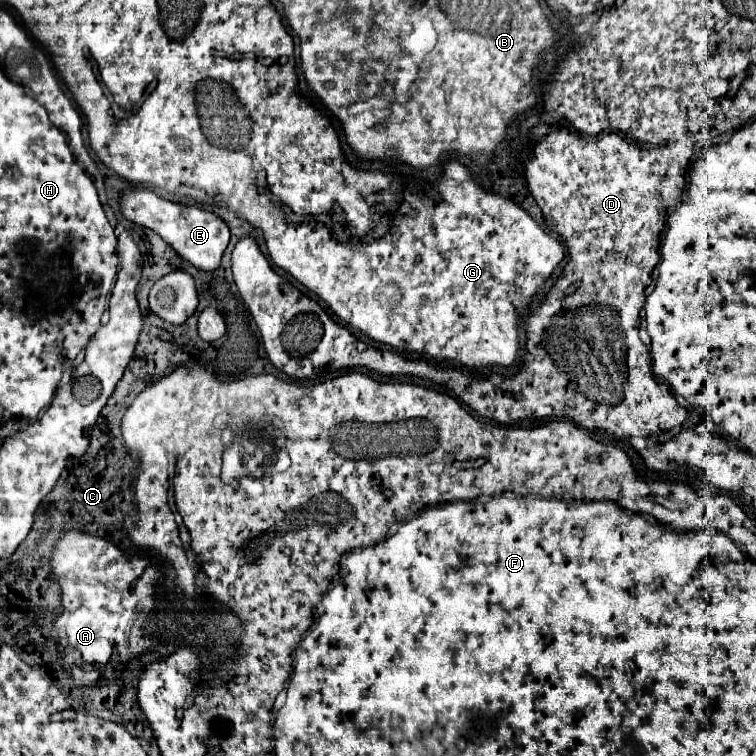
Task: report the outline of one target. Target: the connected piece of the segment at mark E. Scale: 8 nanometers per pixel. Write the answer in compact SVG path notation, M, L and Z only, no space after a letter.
M126 189L120 195L118 203L120 203L122 215L128 221L156 231L166 243L174 247L174 251L182 259L190 261L194 267L202 271L214 271L220 265L222 253L230 241L230 229L216 213L204 211L194 205L182 205L182 203L162 199L154 191L148 191L148 189Z

